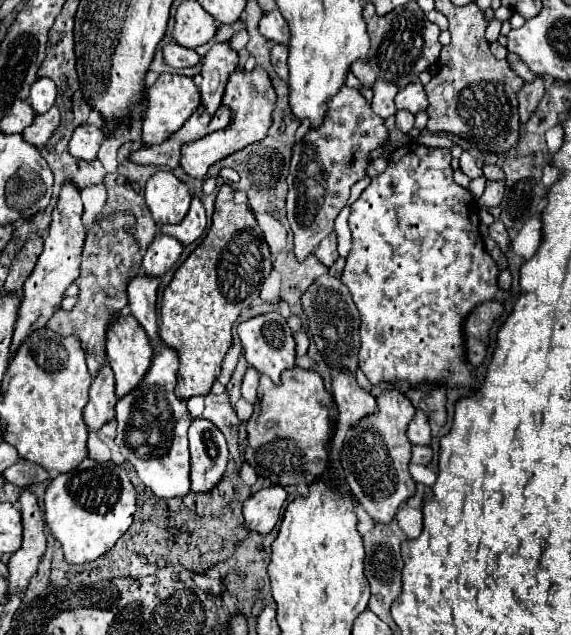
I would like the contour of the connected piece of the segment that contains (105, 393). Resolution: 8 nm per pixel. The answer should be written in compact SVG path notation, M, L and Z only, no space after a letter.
M104 363L102 371L90 387L90 401L84 407L84 421L90 431L98 431L102 425L114 419L114 405L118 395L114 391L114 373Z

